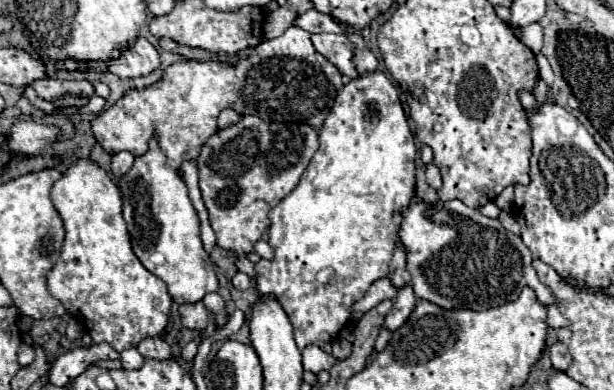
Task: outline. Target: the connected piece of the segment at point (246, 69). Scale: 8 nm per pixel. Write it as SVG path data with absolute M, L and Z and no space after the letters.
M292 25L280 37L264 39L252 51L252 55L240 59L236 65L218 63L218 61L206 61L206 63L184 61L166 67L160 81L142 89L126 91L110 109L102 111L92 121L92 133L108 153L130 151L134 155L144 155L148 149L148 141L156 139L162 153L168 157L170 167L182 173L182 163L184 161L196 163L198 153L206 143L206 139L218 131L216 121L222 109L234 109L238 115L254 115L264 121L306 123L314 129L320 129L342 85L344 85L342 73L324 55L320 55L314 49L310 41L310 33Z

